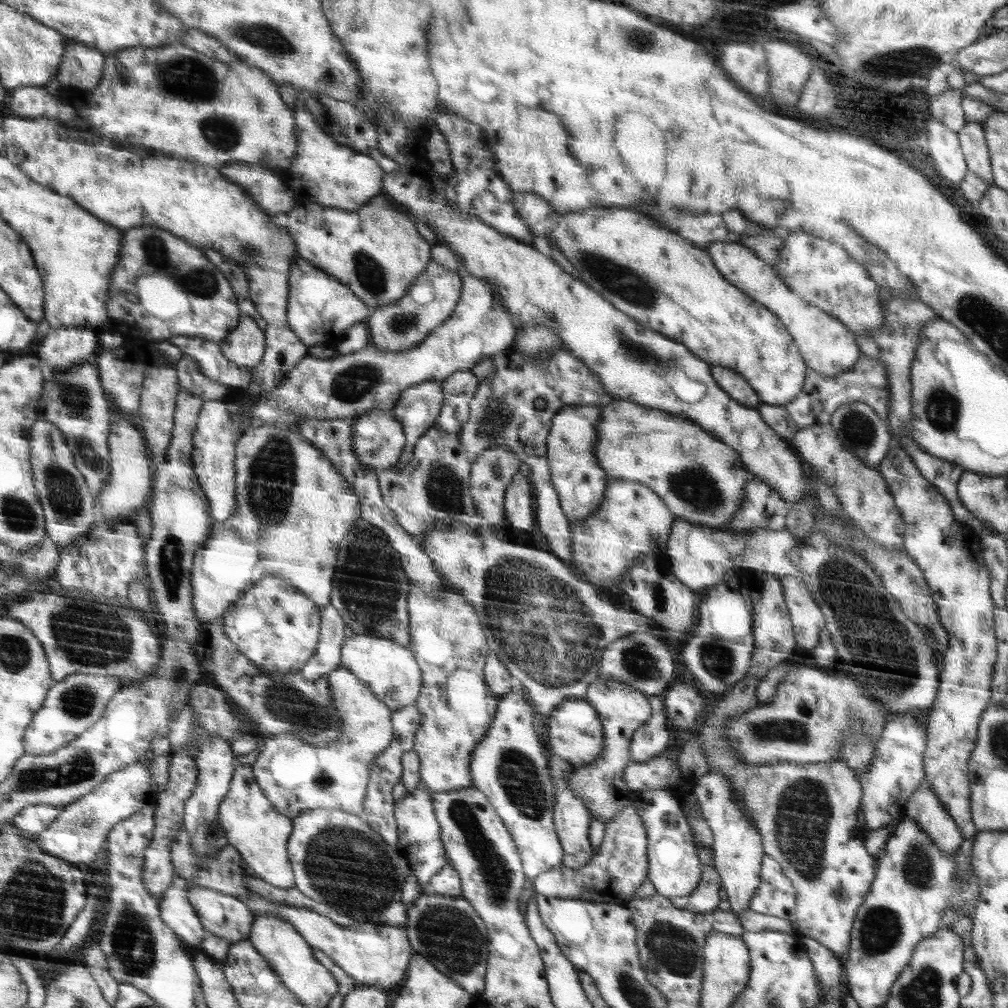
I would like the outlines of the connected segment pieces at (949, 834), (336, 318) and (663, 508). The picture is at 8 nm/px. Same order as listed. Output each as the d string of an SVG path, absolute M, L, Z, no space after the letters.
M926 776L916 793L907 802L907 816L914 818L919 826L930 835L932 842L942 853L950 855L959 850L964 840L961 829L948 814L943 802L928 783Z
M301 257L292 266L290 284L287 319L291 329L307 347L324 343L328 334L340 339L340 332L345 332L346 328L367 320L373 312L372 308L345 284Z
M610 478L605 490L601 507L589 518L570 523L572 567L582 580L601 587L603 590L617 590L623 574L632 568L636 562L652 553L663 553L671 536L672 525L678 517L667 506L667 503L644 483Z

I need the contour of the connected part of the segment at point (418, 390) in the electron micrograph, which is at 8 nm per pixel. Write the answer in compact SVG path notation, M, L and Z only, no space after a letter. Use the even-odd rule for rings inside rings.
M425 381L402 393L392 411L403 425L406 446L402 460L392 470L402 472L413 455L415 444L427 432L427 428L437 420L444 400L444 382Z

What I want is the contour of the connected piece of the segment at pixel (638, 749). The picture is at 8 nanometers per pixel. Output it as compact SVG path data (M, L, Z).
M651 695L649 703L652 709L651 718L642 723L642 727L634 732L630 742L630 762L644 764L654 756L671 750L670 732L668 732L668 716L665 704L660 695Z

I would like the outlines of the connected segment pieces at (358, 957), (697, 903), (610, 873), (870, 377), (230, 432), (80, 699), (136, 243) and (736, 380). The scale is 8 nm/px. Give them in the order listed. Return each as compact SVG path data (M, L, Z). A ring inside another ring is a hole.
M250 893L247 899L241 900L255 916L275 912L280 918L287 919L315 950L321 950L329 956L354 978L357 984L375 986L392 995L400 988L406 970L410 970L408 964L411 964L414 950L404 926L377 925L374 922L367 922L362 925L352 925L350 928L341 928L339 923L332 922L332 919L318 914L315 910L290 905L282 906L254 893Z
M712 864L703 866L702 880L694 893L688 896L673 896L671 901L677 907L683 907L684 910L695 911L696 913L707 913L718 909L720 894L718 890L721 887L721 876Z
M634 804L626 805L624 810L605 823L605 835L597 852L592 862L583 869L574 870L562 865L534 877L537 894L600 903L603 892L608 892L611 903L630 907L634 892L642 886L642 882L649 879L646 829Z
M862 356L856 362L856 366L848 369L844 374L836 378L820 376L818 372L807 367L807 380L802 392L796 400L786 404L787 415L794 421L797 430L802 430L816 424L829 424L832 413L845 402L860 401L868 403L880 418L888 421L889 415L889 391L888 377L886 377L885 364L877 358Z
M226 400L203 401L199 412L198 428L195 429L194 434L193 462L200 485L210 501L211 514L215 522L225 523L238 509L238 501L235 498L235 457L238 440L239 434L234 430Z
M71 674L66 680L57 682L51 692L47 694L43 702L43 708L35 714L34 720L27 727L24 739L24 746L28 746L28 754L41 756L56 753L63 749L68 742L76 741L83 733L87 733L92 726L95 726L106 712L106 704L110 704L111 698L123 688L123 680L119 676L96 676L92 674Z
M139 226L124 230L124 236L121 260L112 274L110 290L107 293L110 295L107 304L109 323L112 326L114 322L136 324L136 332L142 332L147 339L157 342L182 334L204 337L222 346L228 334L236 329L242 320L238 296L223 272L211 264L202 250L178 238L169 230L155 226Z
M713 365L711 367L711 376L718 386L731 395L732 398L745 402L744 406L756 407L756 404L760 402L757 392L750 388L751 384L742 375L736 374L735 370Z

